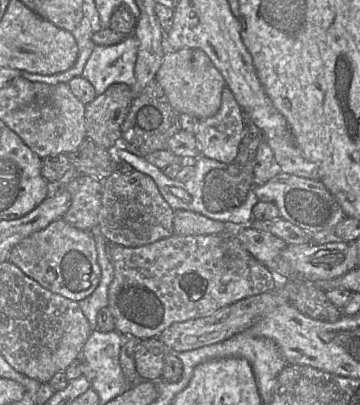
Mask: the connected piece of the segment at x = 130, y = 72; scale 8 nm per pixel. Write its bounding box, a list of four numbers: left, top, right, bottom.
[81,35,138,95]

